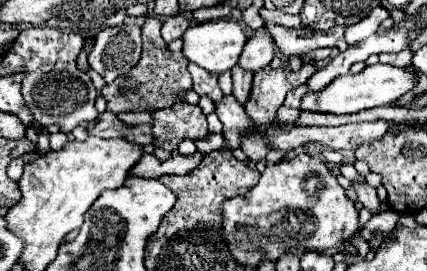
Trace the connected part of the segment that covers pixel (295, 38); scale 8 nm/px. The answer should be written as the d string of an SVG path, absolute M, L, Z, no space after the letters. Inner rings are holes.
M266 22L266 28L272 34L276 48L284 56L290 56L290 54L304 56L316 48L324 48L324 46L334 48L336 40L344 38L346 24L334 26L330 30L308 30L308 28L284 28L284 26Z

